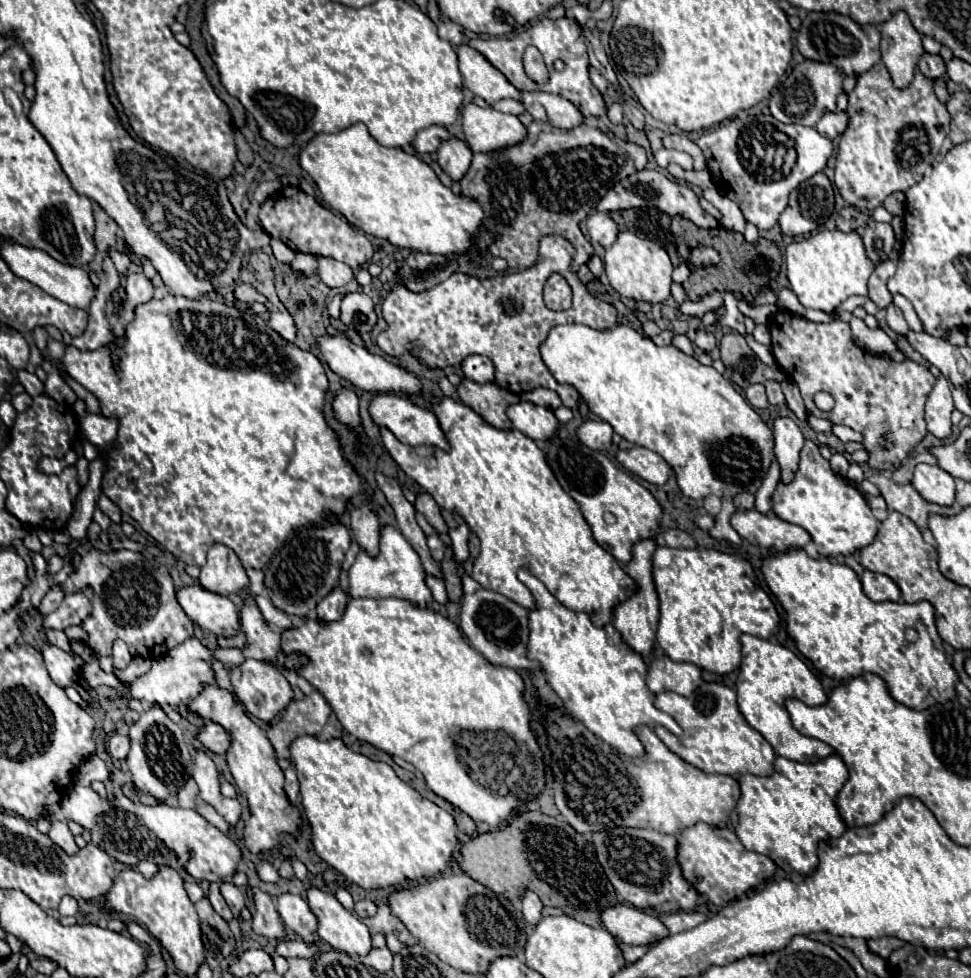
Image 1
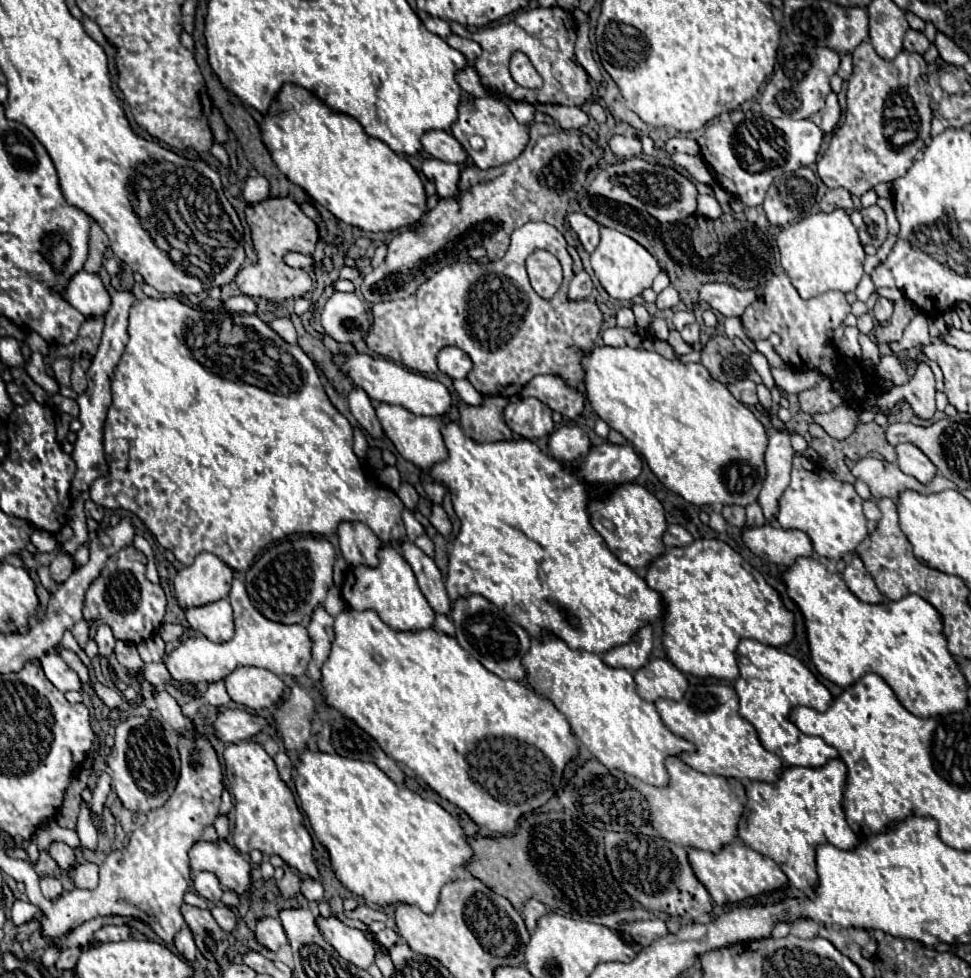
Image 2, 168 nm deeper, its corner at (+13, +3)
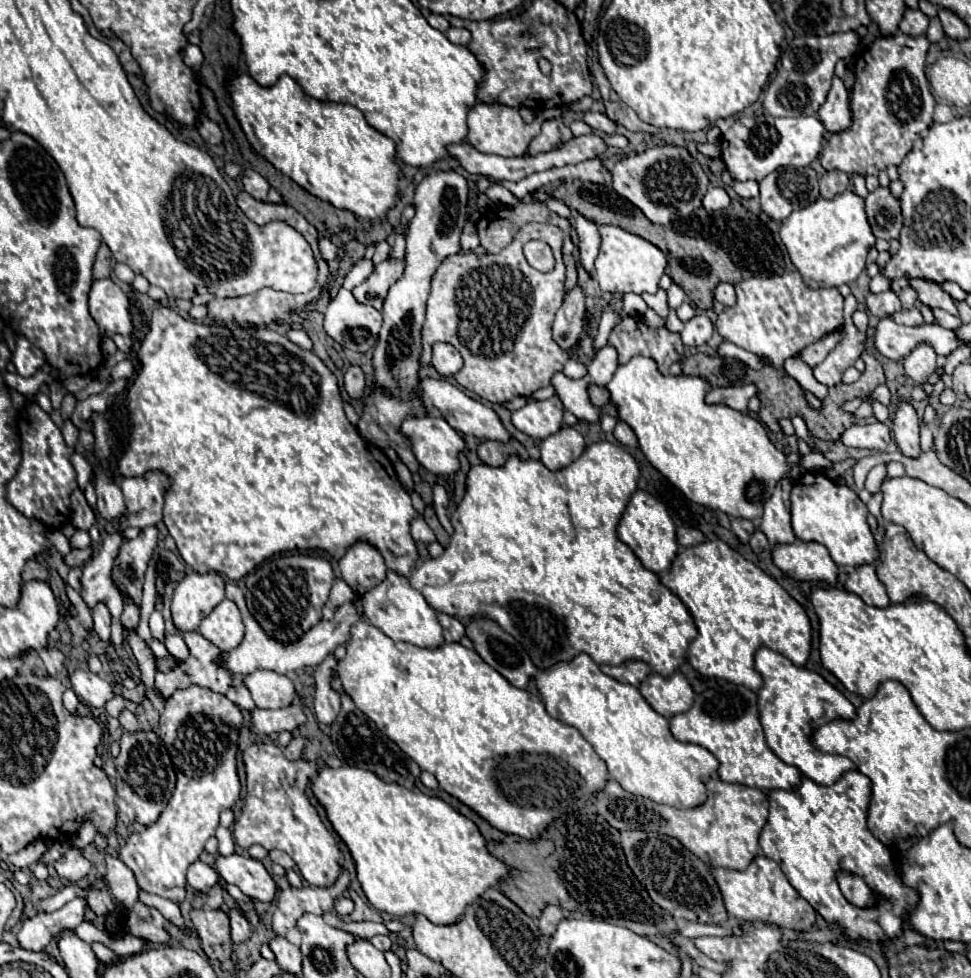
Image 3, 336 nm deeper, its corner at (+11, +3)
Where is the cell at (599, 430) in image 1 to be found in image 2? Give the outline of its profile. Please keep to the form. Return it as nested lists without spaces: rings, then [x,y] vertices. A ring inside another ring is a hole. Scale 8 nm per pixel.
[[[575,424],[561,426],[549,436],[549,450],[557,460],[575,460],[579,456],[585,456],[589,448],[591,442],[587,432]]]

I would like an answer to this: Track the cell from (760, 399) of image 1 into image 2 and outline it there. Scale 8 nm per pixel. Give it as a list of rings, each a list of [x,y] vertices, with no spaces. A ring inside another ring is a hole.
[[[739,380],[739,382],[733,382],[733,384],[729,386],[729,392],[731,392],[741,404],[747,404],[747,406],[755,406],[755,404],[757,404],[755,382],[751,382],[751,380]]]

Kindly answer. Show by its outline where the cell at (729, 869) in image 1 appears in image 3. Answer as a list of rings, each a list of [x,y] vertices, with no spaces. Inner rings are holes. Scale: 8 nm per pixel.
[[[759,854],[745,872],[729,870],[729,868],[711,868],[713,876],[723,894],[725,908],[731,918],[747,920],[747,922],[767,922],[779,928],[791,928],[795,932],[809,930],[815,924],[817,912],[811,904],[799,896],[799,892],[789,884],[787,876],[779,868],[777,862]]]

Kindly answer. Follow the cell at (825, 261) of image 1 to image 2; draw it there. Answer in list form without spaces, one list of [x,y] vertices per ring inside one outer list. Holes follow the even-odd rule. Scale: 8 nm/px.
[[[845,210],[811,214],[797,224],[783,228],[777,236],[777,246],[781,252],[781,266],[803,300],[821,296],[827,290],[855,292],[863,276],[865,250]]]

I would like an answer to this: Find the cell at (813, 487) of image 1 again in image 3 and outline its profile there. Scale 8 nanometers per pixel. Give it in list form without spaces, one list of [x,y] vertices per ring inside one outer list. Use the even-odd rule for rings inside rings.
[[[807,472],[791,490],[791,524],[803,542],[823,544],[837,566],[863,566],[879,558],[879,548],[867,524],[867,506],[845,484],[831,482],[823,472]]]

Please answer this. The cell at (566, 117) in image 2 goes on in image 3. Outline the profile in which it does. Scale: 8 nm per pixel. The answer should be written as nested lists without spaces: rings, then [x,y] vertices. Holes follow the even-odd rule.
[[[585,112],[583,114],[583,120],[591,126],[591,128],[595,128],[595,130],[605,130],[607,134],[613,134],[615,132],[615,122],[611,122],[607,116],[603,116],[603,114],[593,114],[593,112]]]

